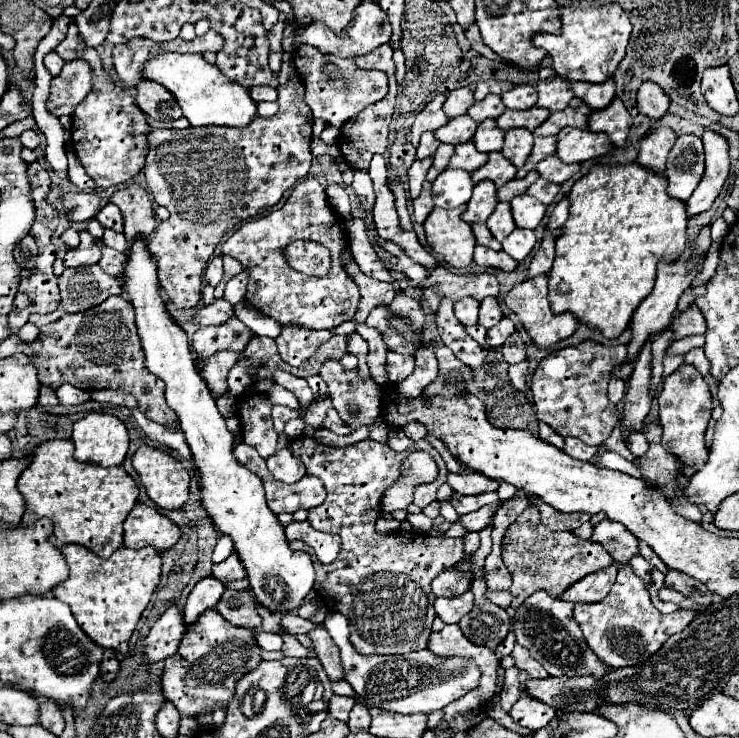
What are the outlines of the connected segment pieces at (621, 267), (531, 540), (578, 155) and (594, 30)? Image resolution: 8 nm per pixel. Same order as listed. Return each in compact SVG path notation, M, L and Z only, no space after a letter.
M597 163L597 165L593 165L587 175L583 175L579 181L575 181L575 185L573 185L573 189L569 193L569 219L563 225L563 233L557 237L557 255L555 255L553 267L549 271L549 303L551 303L551 309L555 313L571 311L581 323L601 329L605 337L609 337L609 339L617 337L629 325L631 315L639 307L639 303L651 293L653 283L655 283L655 275L657 275L659 259L675 261L687 249L685 227L687 227L687 207L685 207L683 201L671 199L667 195L667 179L661 173L655 173L655 171L647 169L647 167L641 167L639 163L625 163L625 165Z
M529 505L507 529L501 557L513 577L513 607L519 607L537 589L545 589L551 597L559 597L585 575L605 569L613 563L605 547L595 541L583 541L571 531L547 531L539 519L539 509L535 505Z
M563 127L557 135L557 157L563 163L581 163L587 159L595 159L607 153L611 141L603 133L593 133L589 129L573 129Z
M617 3L599 7L563 7L561 9L561 33L539 33L533 37L533 45L545 49L553 59L553 69L567 81L603 83L613 75L619 61L625 57L625 49L631 35L631 21Z

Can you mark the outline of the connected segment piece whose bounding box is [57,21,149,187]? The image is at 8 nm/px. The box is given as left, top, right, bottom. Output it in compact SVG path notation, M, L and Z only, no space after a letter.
M73 21L69 25L65 39L57 46L57 53L65 62L82 58L93 67L93 89L77 105L73 113L73 125L71 125L71 143L81 165L99 187L111 187L129 181L145 165L145 155L147 155L145 135L149 131L147 117L137 107L131 91L111 83L109 75L101 67L101 59L97 51L83 43L77 35L77 27Z

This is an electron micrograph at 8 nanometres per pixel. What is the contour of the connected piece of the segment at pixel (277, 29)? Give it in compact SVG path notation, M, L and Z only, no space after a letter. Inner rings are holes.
M279 21L271 31L269 31L269 43L271 43L271 51L281 51L283 53L283 47L281 47L281 35L283 35L283 27L285 23Z

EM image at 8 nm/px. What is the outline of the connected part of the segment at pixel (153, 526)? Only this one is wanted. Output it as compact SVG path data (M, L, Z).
M137 503L125 519L125 535L123 537L125 537L125 547L129 547L129 549L141 549L141 547L151 545L157 551L165 551L177 543L177 539L181 537L181 531L173 521L169 521L157 509L147 507L145 503Z

